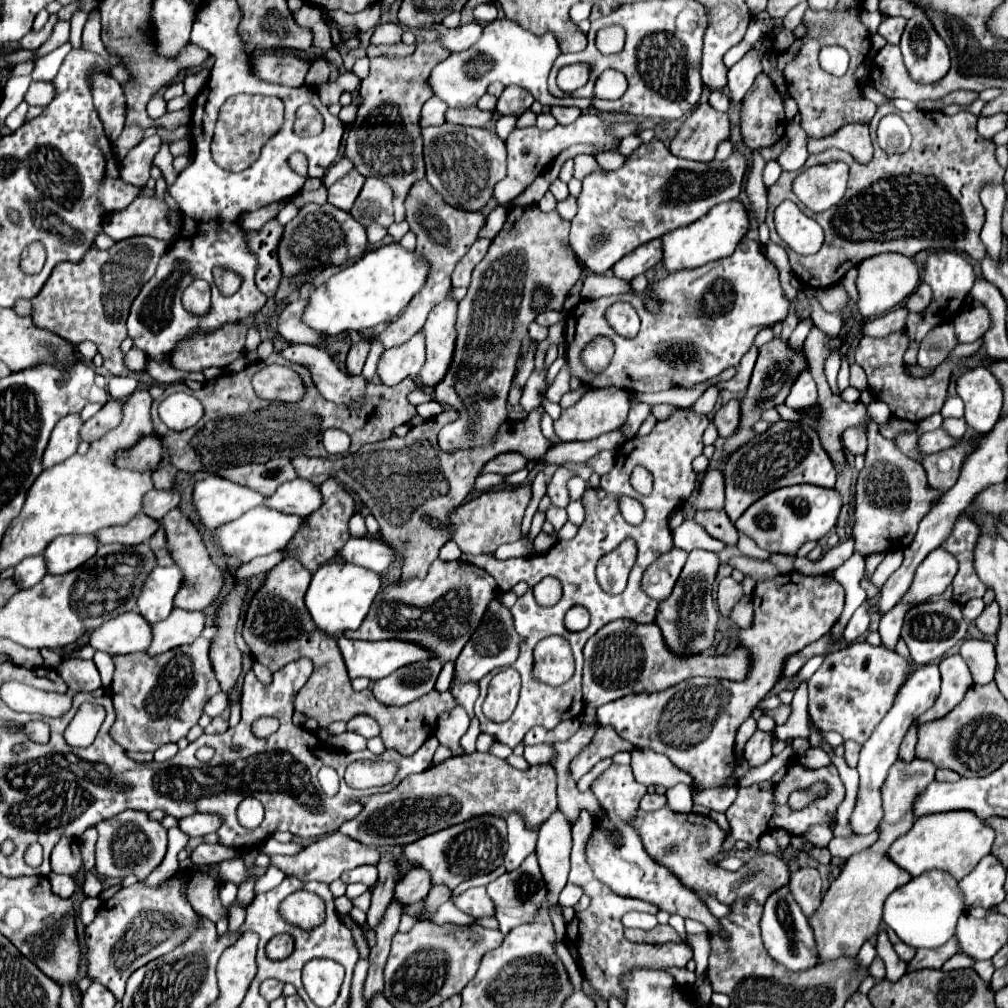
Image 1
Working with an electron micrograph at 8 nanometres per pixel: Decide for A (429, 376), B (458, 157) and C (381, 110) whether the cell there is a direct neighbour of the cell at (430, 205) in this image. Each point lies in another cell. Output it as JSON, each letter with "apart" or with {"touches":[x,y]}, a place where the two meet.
{"A":{"touches":[431,311]},"B":{"touches":[447,202]},"C":{"touches":[409,194]}}

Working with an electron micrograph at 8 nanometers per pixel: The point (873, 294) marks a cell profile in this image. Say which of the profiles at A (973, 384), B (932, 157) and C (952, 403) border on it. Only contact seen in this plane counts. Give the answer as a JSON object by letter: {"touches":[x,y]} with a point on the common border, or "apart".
{"A":"apart","B":{"touches":[885,252]},"C":"apart"}

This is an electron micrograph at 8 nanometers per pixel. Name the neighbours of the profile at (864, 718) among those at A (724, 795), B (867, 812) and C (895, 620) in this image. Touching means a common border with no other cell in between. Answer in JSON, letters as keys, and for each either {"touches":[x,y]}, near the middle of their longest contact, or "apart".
{"A":"apart","B":{"touches":[889,710]},"C":{"touches":[887,646]}}

